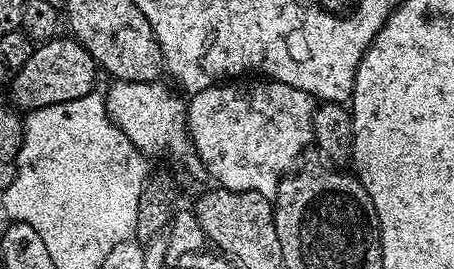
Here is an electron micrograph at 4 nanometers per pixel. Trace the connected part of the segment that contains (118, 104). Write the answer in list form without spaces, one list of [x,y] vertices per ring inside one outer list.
[[[114,81],[111,85],[113,86],[109,90],[106,89],[105,92],[105,110],[108,112],[109,119],[135,144],[138,151],[146,156],[165,154],[177,160],[184,160],[187,174],[195,183],[205,186],[203,188],[210,187],[214,183],[208,168],[194,152],[192,139],[188,132],[188,105],[183,98],[181,100],[160,81]]]

